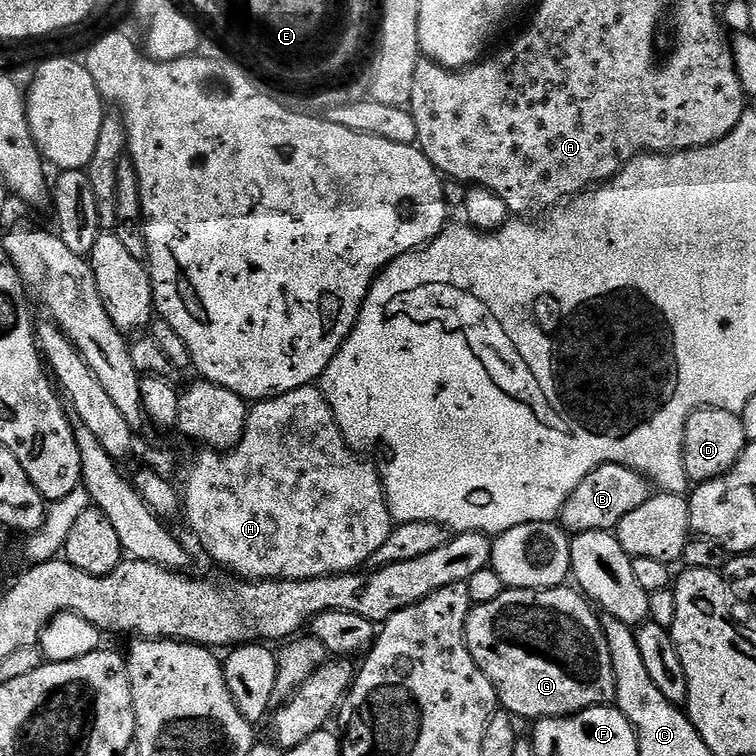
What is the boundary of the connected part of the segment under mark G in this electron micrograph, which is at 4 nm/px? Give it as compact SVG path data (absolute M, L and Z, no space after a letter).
M505 587L494 602L475 605L469 612L466 642L482 674L486 674L496 687L499 707L521 721L573 716L588 708L603 708L615 701L614 662L610 662L610 646L606 646L604 625L597 609L575 587Z

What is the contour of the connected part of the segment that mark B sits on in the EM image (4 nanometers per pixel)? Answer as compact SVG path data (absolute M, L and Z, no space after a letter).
M603 464L598 466L566 498L564 508L560 512L558 520L565 532L575 534L578 532L612 532L642 502L646 502L654 495L653 485L647 475L636 472L633 468L628 468L624 464Z

